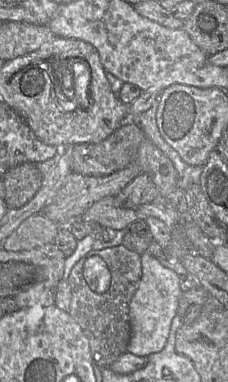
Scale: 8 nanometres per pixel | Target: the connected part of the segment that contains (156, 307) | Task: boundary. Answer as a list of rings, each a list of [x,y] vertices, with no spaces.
[[[144,252],[141,255],[142,275],[129,306],[131,337],[127,352],[148,357],[166,346],[173,318],[177,315],[180,297],[183,293],[180,276],[161,265],[159,260]]]

